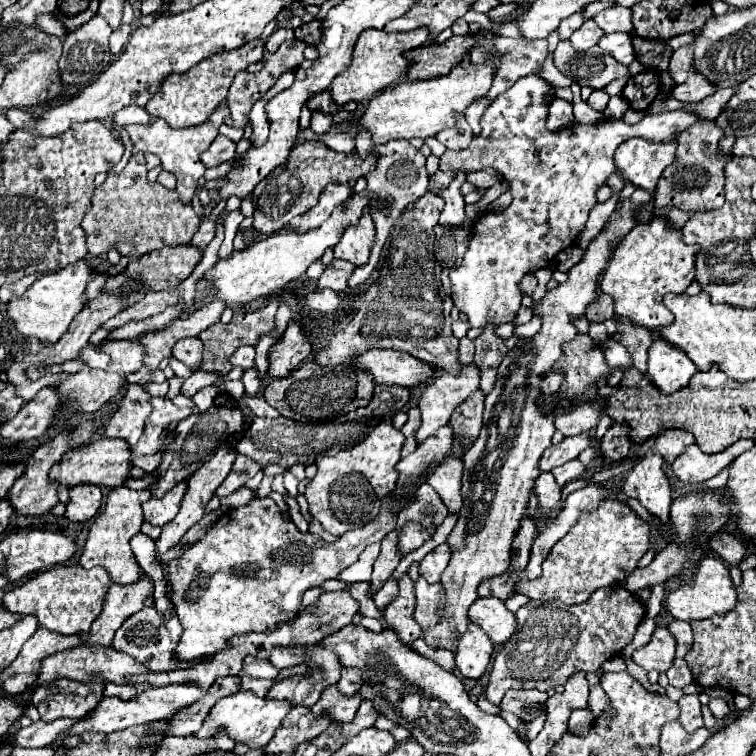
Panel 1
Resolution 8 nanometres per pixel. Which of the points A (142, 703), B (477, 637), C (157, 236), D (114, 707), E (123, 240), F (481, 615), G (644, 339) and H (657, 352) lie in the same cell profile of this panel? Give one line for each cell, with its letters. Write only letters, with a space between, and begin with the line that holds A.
A D
B
C E
F
G
H

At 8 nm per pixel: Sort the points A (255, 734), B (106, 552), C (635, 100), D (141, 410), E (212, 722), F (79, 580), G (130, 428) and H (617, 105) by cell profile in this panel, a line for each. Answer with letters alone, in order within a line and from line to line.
A E
B
C
D G
F
H

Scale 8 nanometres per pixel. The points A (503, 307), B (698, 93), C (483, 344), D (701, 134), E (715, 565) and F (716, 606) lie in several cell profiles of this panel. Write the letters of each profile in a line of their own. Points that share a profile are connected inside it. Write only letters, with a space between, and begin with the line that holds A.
A
B
C
D
E F

